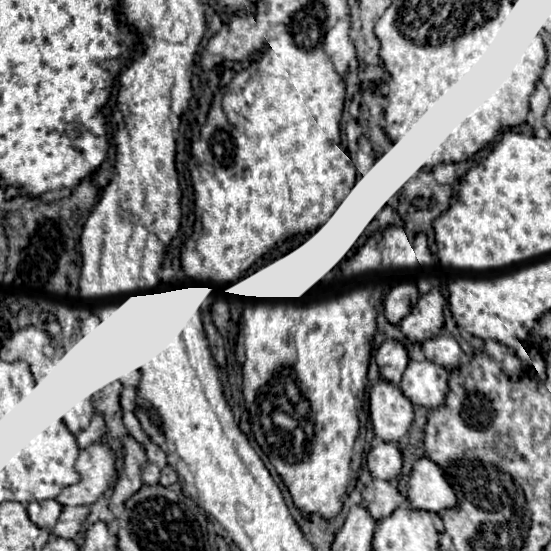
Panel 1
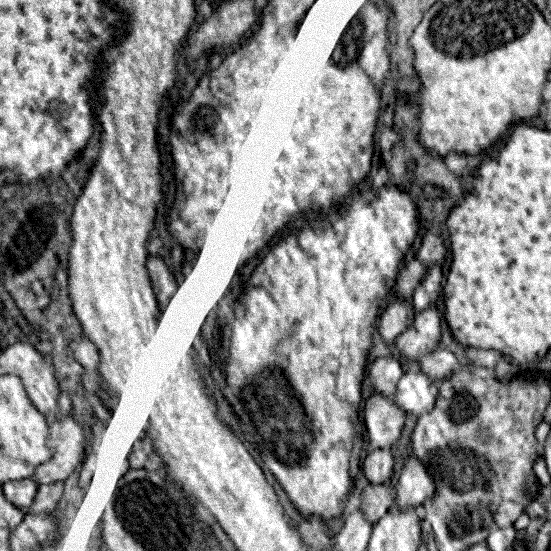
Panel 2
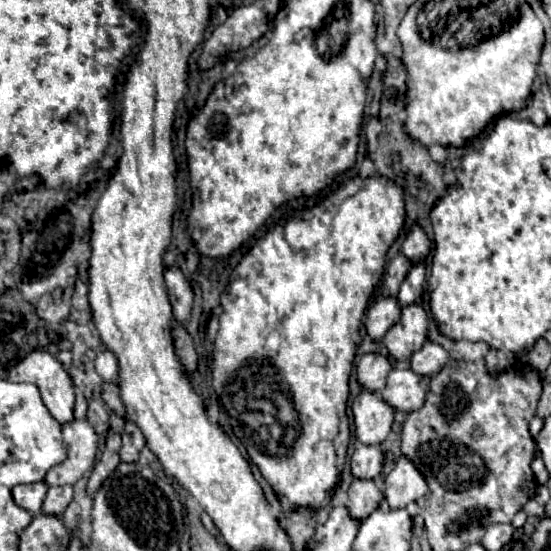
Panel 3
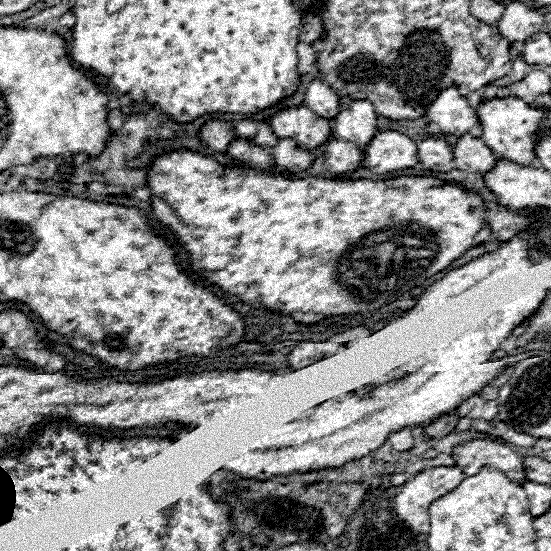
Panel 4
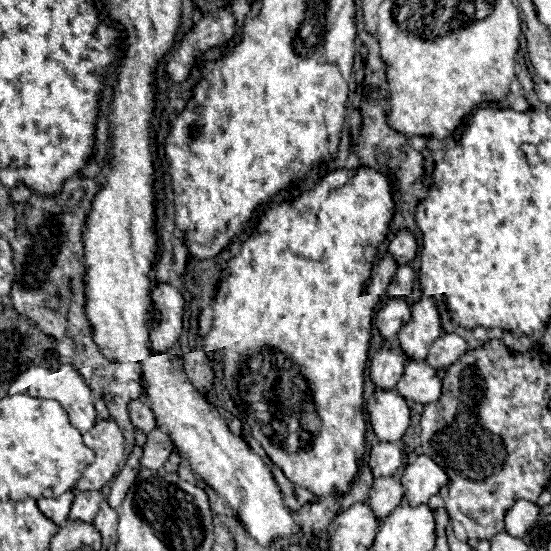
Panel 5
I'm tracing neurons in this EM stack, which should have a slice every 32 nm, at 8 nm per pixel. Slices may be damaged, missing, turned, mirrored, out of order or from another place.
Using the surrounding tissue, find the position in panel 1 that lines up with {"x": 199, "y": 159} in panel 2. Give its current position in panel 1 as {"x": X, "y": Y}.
{"x": 219, "y": 192}

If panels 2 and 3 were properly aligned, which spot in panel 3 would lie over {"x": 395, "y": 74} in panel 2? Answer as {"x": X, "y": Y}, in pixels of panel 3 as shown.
{"x": 380, "y": 66}

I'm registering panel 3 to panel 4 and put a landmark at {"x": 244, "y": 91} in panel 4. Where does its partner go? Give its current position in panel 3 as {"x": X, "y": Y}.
{"x": 448, "y": 284}

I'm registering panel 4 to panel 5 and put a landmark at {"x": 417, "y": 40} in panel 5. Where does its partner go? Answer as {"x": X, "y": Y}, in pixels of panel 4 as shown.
{"x": 11, "y": 127}

